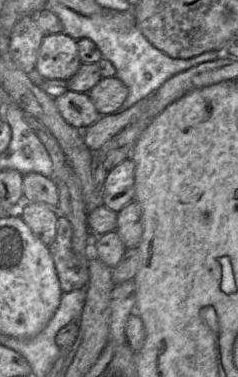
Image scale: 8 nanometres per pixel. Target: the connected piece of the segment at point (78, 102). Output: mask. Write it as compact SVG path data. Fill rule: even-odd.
M68 90L55 98L55 103L64 119L81 130L94 124L101 116L85 92Z

